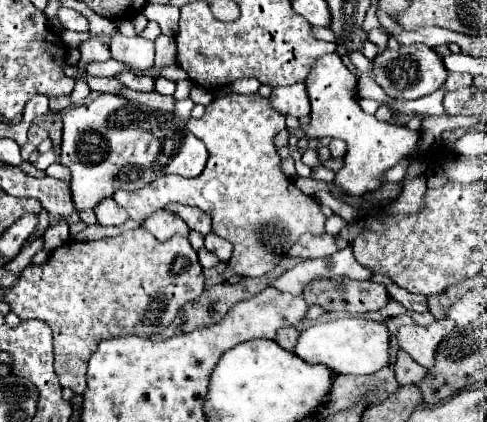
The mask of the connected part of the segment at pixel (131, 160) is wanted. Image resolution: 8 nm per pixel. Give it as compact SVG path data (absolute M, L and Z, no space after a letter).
M100 94L84 106L70 106L62 122L60 164L72 172L70 190L78 210L92 210L118 188L138 190L164 174L194 178L208 160L206 146L172 112L152 110L116 94Z

